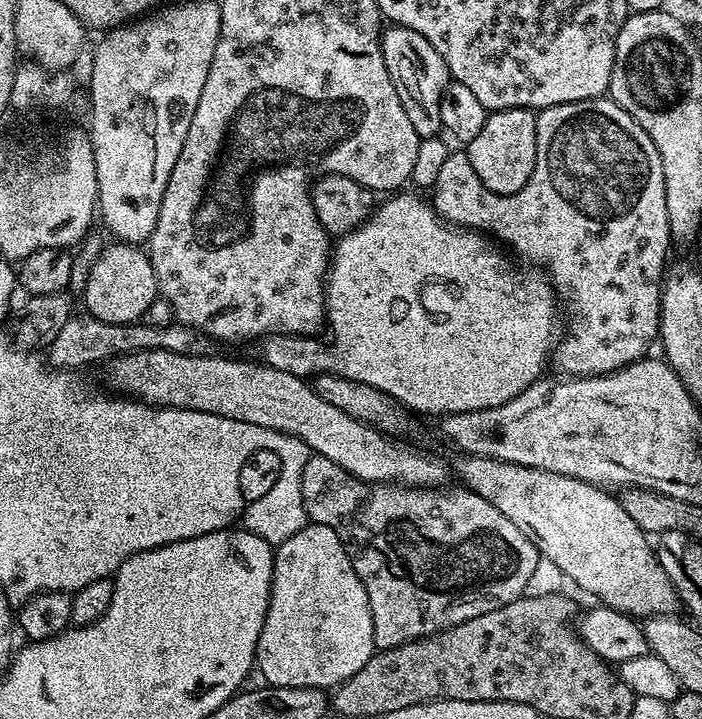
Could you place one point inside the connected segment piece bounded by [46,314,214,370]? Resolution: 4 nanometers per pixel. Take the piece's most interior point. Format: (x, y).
(84, 340)

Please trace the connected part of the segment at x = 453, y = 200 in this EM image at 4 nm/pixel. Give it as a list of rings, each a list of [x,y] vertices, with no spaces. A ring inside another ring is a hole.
[[[597,98],[583,100],[582,102],[566,102],[558,106],[550,106],[543,109],[537,115],[537,160],[534,162],[533,173],[529,181],[517,193],[503,196],[488,190],[483,185],[483,180],[478,178],[470,164],[470,158],[463,151],[453,151],[446,158],[446,163],[438,173],[438,182],[430,192],[430,203],[442,219],[458,228],[470,228],[485,234],[491,234],[497,241],[505,240],[511,251],[517,257],[523,258],[529,265],[543,270],[548,279],[552,281],[552,287],[556,289],[557,297],[564,297],[572,308],[572,320],[568,324],[568,332],[572,336],[561,335],[550,357],[551,363],[556,363],[556,368],[565,377],[574,376],[601,376],[604,372],[613,372],[624,368],[636,360],[645,359],[649,355],[648,347],[655,345],[660,331],[660,290],[666,275],[666,263],[668,248],[670,249],[670,222],[666,214],[666,186],[662,174],[662,158],[658,158],[658,150],[654,142],[650,142],[650,134],[622,110],[610,98]]]

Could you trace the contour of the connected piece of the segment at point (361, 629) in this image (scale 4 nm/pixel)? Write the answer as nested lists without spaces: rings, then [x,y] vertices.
[[[308,522],[296,534],[275,545],[272,558],[272,589],[268,599],[266,618],[258,634],[255,671],[265,685],[274,688],[318,688],[335,690],[358,674],[372,653],[377,651],[374,642],[374,618],[366,586],[348,557],[344,543],[330,530],[330,526]]]

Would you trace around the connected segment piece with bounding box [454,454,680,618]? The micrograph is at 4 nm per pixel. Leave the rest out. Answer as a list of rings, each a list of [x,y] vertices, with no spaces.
[[[463,455],[462,459],[456,466],[454,466],[457,477],[468,476],[467,482],[464,486],[469,491],[479,494],[480,497],[485,498],[498,511],[505,514],[506,518],[510,518],[510,522],[514,523],[532,542],[534,542],[541,555],[550,558],[552,562],[557,563],[558,568],[562,570],[565,579],[572,581],[586,593],[598,598],[601,605],[607,608],[614,608],[620,613],[626,613],[633,618],[647,618],[649,616],[664,616],[673,615],[679,607],[679,600],[677,598],[676,588],[669,580],[669,576],[662,570],[661,564],[656,558],[656,554],[649,540],[649,537],[636,526],[636,522],[630,518],[626,510],[622,508],[619,499],[609,491],[601,488],[599,485],[594,485],[582,482],[581,479],[570,478],[569,475],[556,474],[554,471],[540,471],[534,467],[518,466],[516,463],[506,463],[501,460],[486,458],[485,456],[470,456]]]

